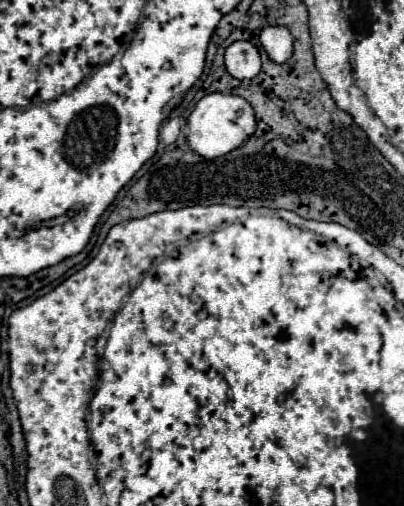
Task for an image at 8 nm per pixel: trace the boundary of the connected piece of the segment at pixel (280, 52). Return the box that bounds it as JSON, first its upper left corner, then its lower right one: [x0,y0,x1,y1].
[259,26,293,64]

